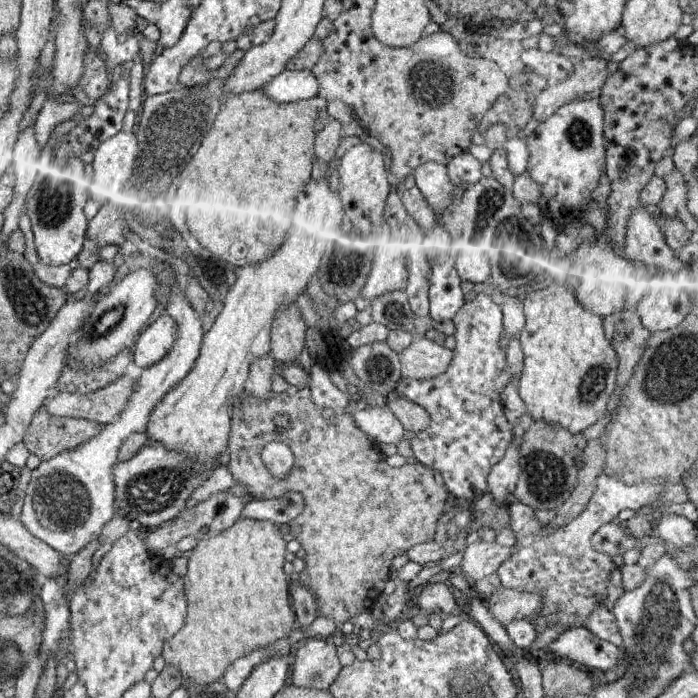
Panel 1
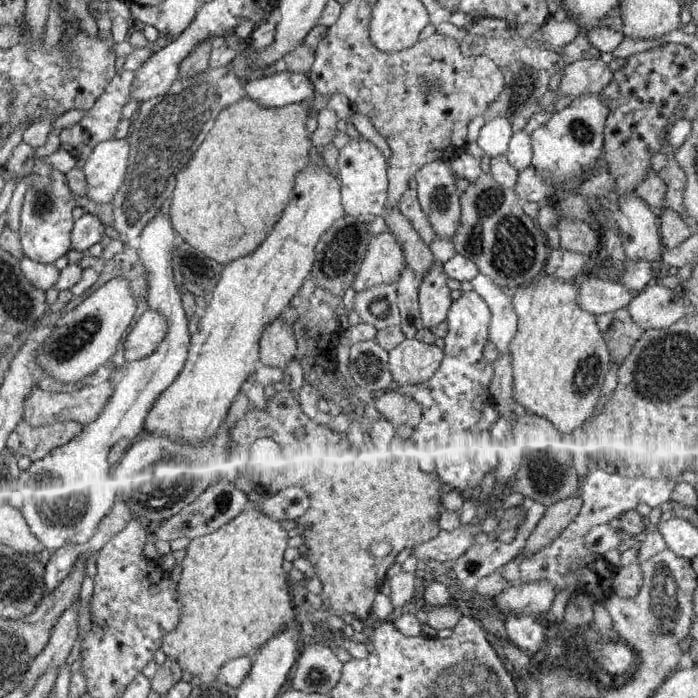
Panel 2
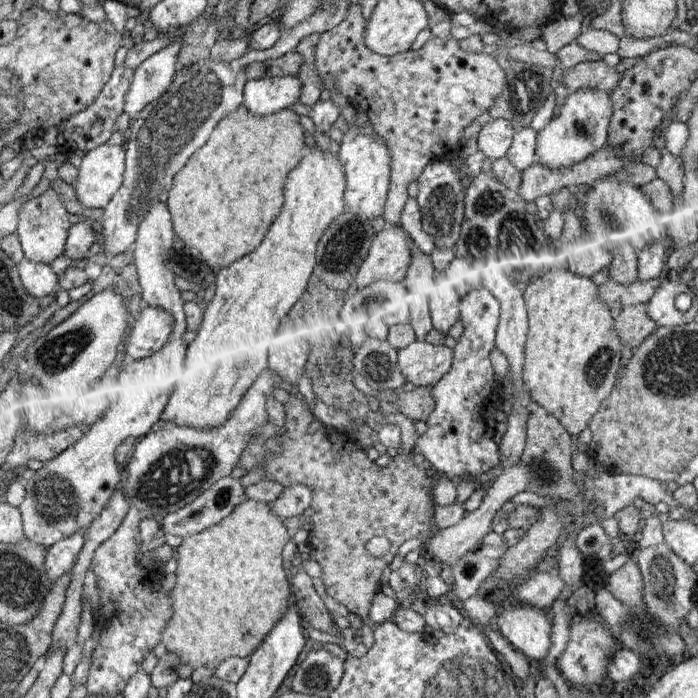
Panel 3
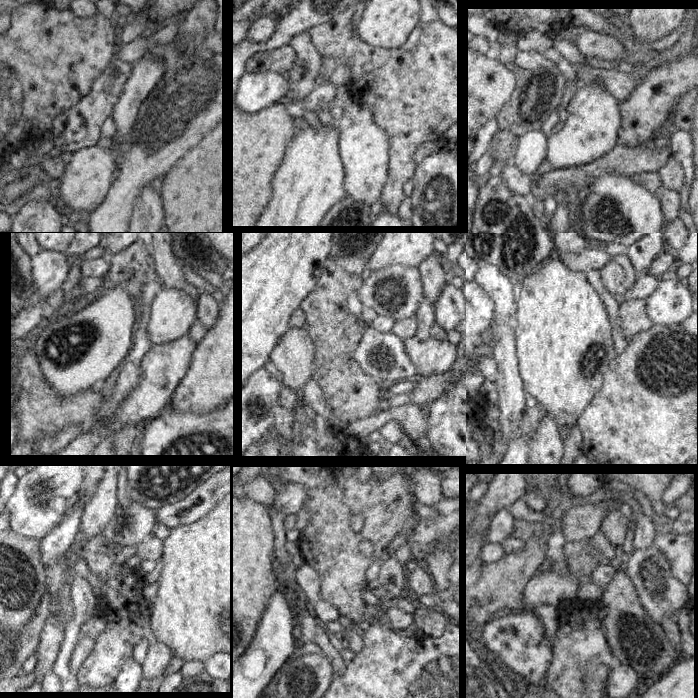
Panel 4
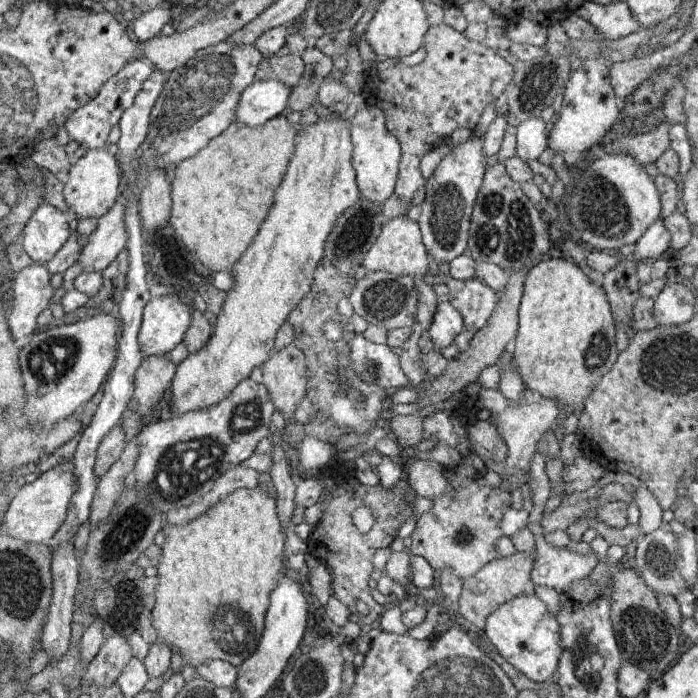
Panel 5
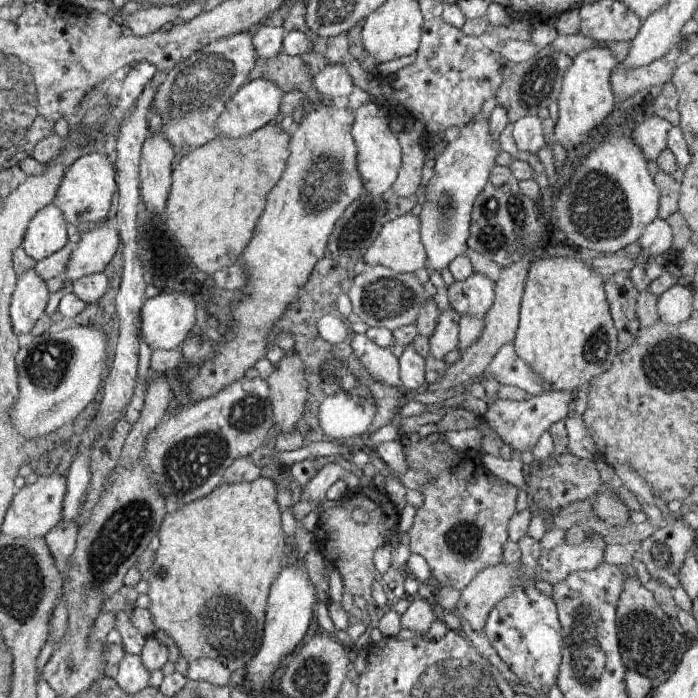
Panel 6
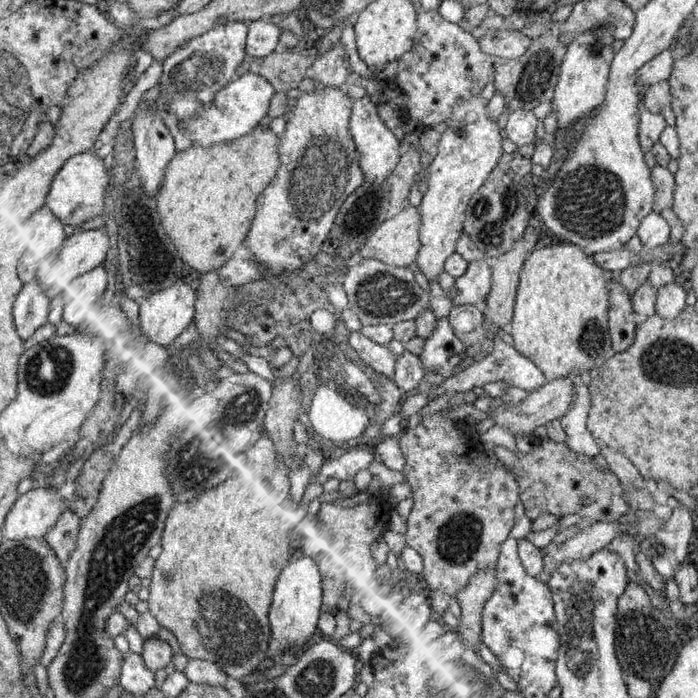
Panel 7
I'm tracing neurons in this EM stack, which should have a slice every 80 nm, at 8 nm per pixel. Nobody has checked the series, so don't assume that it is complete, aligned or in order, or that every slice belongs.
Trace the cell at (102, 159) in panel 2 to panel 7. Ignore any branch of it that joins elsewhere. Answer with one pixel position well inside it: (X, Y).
(77, 194)

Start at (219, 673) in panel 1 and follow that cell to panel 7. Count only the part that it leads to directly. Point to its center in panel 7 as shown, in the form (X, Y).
(213, 588)

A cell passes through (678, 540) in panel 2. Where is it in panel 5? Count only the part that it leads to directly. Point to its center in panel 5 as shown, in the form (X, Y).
(688, 550)

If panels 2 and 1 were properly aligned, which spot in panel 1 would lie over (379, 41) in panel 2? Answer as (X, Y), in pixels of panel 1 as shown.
(379, 40)

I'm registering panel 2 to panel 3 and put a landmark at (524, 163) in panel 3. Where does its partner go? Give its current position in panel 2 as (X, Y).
(524, 162)

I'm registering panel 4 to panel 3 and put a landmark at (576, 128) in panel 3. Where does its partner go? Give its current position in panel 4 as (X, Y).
(583, 136)

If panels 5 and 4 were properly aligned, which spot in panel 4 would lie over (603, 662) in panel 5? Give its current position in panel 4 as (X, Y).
(599, 670)

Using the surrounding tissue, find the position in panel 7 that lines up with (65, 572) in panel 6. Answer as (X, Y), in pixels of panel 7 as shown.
(69, 576)

